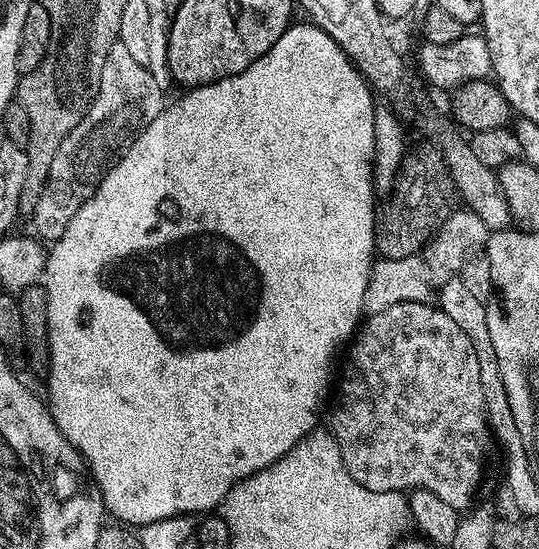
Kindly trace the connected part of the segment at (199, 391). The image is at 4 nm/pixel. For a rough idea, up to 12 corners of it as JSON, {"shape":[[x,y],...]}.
{"shape":[[292,23],[47,253],[49,407],[127,526],[316,431],[376,97]]}

